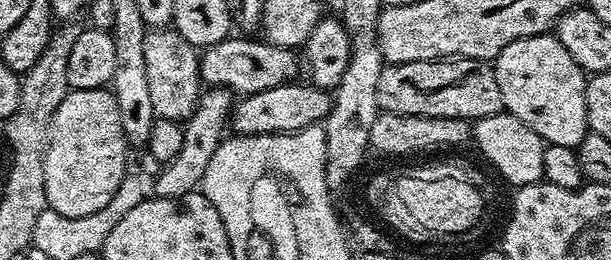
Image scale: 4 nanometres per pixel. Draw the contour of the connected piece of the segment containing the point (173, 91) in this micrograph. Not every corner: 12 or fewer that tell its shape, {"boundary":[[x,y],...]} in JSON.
{"boundary":[[170,27],[148,31],[145,74],[158,119],[191,119],[197,49]]}

